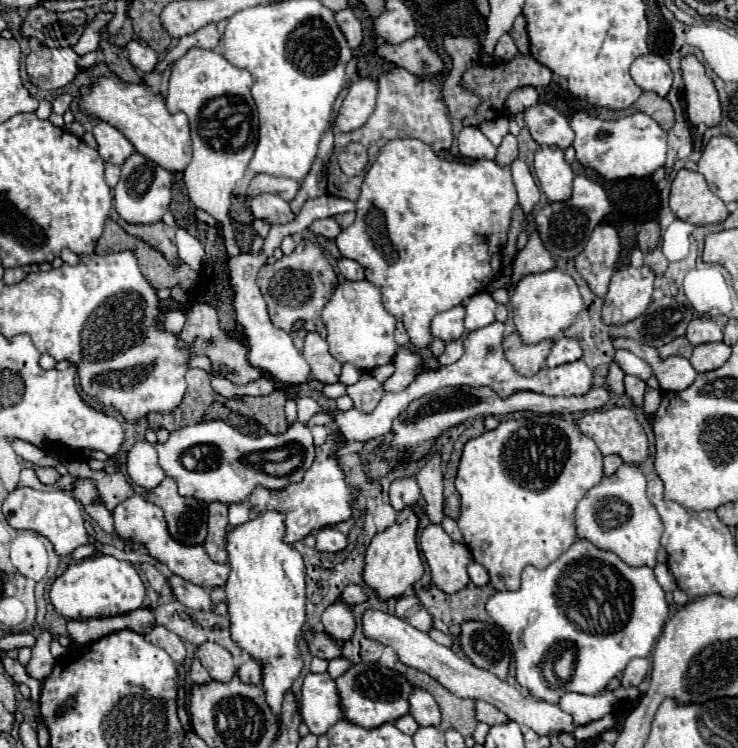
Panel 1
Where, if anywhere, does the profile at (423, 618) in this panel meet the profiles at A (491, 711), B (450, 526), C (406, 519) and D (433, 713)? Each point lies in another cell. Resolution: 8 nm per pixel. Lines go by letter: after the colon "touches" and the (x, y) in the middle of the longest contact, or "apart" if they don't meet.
A: apart
B: apart
C: touches (399, 597)
D: apart

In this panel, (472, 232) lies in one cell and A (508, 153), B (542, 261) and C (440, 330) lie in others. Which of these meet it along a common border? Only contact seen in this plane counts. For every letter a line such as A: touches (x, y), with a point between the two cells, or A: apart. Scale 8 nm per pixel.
A: touches (499, 164)
B: touches (492, 281)
C: touches (439, 313)

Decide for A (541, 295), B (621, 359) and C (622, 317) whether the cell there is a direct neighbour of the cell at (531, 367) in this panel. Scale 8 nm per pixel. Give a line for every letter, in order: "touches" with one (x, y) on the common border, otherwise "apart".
A: touches (528, 343)
B: apart
C: apart

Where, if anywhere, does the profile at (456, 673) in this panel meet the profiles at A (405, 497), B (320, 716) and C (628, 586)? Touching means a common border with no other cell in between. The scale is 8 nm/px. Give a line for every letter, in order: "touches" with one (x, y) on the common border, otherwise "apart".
A: apart
B: apart
C: touches (533, 696)

